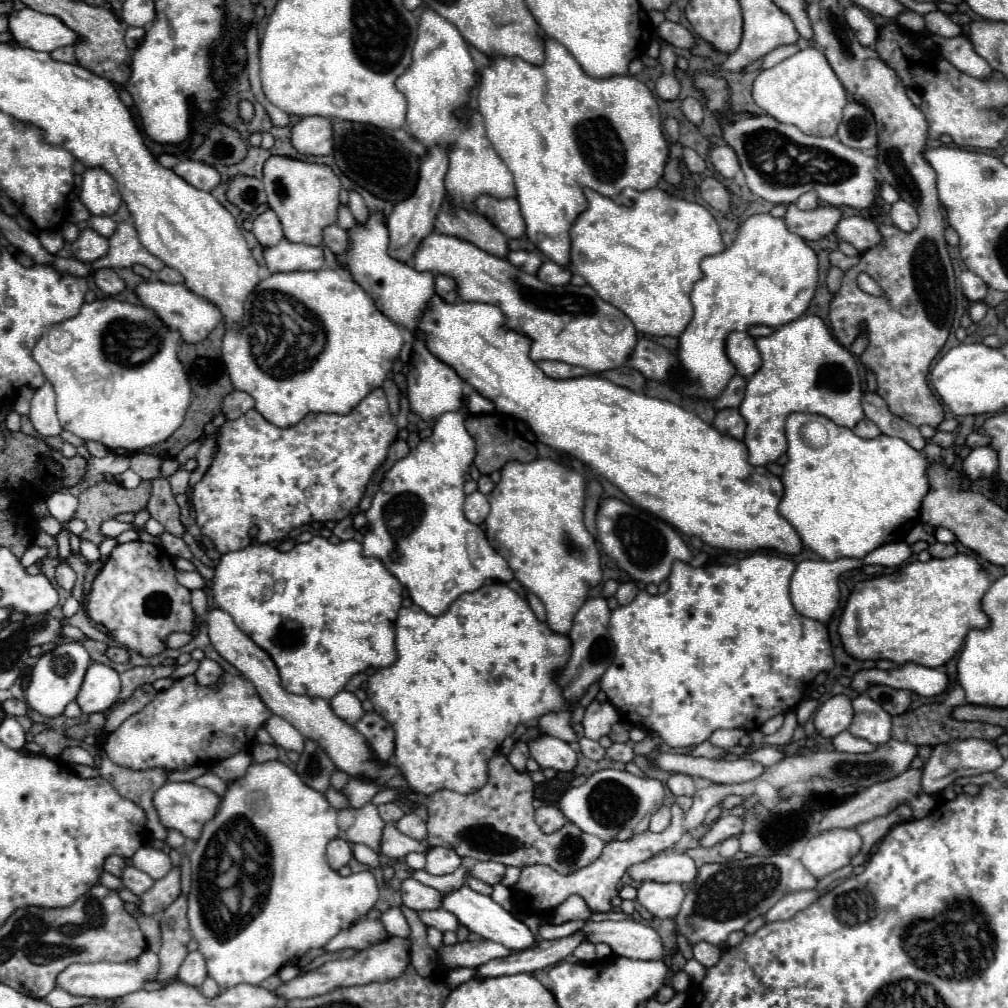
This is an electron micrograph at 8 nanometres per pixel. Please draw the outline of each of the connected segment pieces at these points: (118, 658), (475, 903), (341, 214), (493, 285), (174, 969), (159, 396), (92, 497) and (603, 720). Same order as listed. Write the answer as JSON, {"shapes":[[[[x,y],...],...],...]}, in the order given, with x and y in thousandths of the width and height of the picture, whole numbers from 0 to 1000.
{"shapes":[[[[111,641],[111,643],[107,643],[105,649],[107,649],[107,653],[109,653],[111,657],[127,657],[127,655],[129,655],[127,645],[121,643],[121,641]]],[[[458,879],[456,883],[450,883],[446,887],[440,887],[438,899],[442,903],[446,903],[448,907],[452,907],[452,911],[456,913],[456,917],[460,917],[464,923],[476,927],[482,933],[494,935],[494,937],[498,937],[498,938],[502,938],[506,942],[522,942],[522,940],[526,940],[532,935],[528,923],[520,915],[516,915],[512,909],[508,909],[496,897],[492,897],[486,889],[474,887],[466,879]]],[[[341,202],[335,204],[335,216],[333,216],[333,222],[339,224],[341,228],[347,228],[347,226],[353,224],[353,216],[351,216],[349,210],[345,208],[345,204],[341,204]]],[[[427,232],[411,252],[411,266],[417,270],[446,272],[454,280],[454,292],[460,300],[480,300],[494,304],[502,313],[502,325],[528,335],[526,355],[556,357],[577,363],[583,369],[601,369],[623,359],[633,339],[629,321],[617,308],[593,296],[585,284],[546,284],[530,272],[508,264],[502,256],[490,256],[470,242],[442,234]]],[[[177,889],[159,909],[161,942],[157,944],[159,962],[155,972],[169,974],[177,966],[177,958],[185,950],[185,937],[188,935],[188,923],[185,915],[185,889]]],[[[103,296],[81,302],[73,315],[67,315],[56,323],[71,331],[71,343],[58,351],[48,345],[46,333],[42,333],[34,343],[34,357],[40,361],[46,377],[56,387],[58,417],[62,425],[83,437],[101,438],[109,446],[123,444],[127,448],[135,448],[167,437],[181,423],[181,413],[188,403],[190,389],[185,367],[177,357],[179,329],[169,327],[153,308],[139,302]]],[[[141,476],[137,484],[127,486],[115,478],[97,478],[85,484],[77,496],[77,510],[75,514],[85,518],[85,528],[79,530],[79,536],[89,536],[93,540],[101,538],[99,520],[107,514],[113,514],[121,508],[139,508],[145,504],[145,498],[151,488],[151,478]]],[[[587,694],[581,700],[577,712],[579,728],[585,734],[595,734],[597,730],[605,728],[605,722],[611,716],[615,716],[615,706],[605,696],[593,696],[593,694]]]]}

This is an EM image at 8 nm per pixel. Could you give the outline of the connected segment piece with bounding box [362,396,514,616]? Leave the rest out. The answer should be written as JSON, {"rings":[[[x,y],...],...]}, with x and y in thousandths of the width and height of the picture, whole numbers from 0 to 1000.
{"rings":[[[460,393],[460,401],[454,409],[438,411],[425,435],[421,435],[407,450],[395,456],[389,466],[383,470],[387,478],[391,478],[387,488],[375,488],[369,496],[367,506],[363,508],[365,514],[365,530],[361,532],[361,550],[375,554],[397,577],[405,583],[407,593],[413,601],[423,605],[429,611],[442,607],[442,603],[460,587],[474,585],[482,575],[496,575],[506,577],[508,565],[504,558],[484,540],[482,530],[476,522],[464,518],[458,510],[460,500],[460,478],[462,470],[472,452],[470,435],[464,431],[460,419],[466,415],[464,409],[464,395]]]}

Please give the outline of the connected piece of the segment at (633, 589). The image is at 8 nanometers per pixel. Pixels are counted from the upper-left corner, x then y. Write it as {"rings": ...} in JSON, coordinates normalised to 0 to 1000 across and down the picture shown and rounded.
{"rings":[[[617,577],[615,583],[613,583],[613,587],[611,587],[611,595],[615,599],[621,599],[621,597],[627,597],[631,593],[631,589],[633,589],[631,577]]]}

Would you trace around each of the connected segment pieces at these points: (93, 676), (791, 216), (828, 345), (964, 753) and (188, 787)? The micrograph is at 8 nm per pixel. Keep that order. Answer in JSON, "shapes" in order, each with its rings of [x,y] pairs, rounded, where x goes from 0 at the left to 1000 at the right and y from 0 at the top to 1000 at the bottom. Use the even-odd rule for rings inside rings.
{"shapes":[[[[89,659],[85,665],[81,683],[77,687],[75,696],[79,698],[83,708],[101,706],[109,702],[119,688],[119,671],[113,663],[105,659]]],[[[788,202],[782,204],[778,214],[782,226],[798,238],[815,238],[827,230],[835,216],[835,208],[827,204],[812,204],[808,208],[792,208]]],[[[798,312],[792,317],[770,325],[764,333],[750,335],[750,345],[756,353],[756,363],[746,375],[742,375],[740,393],[734,401],[734,411],[742,421],[738,440],[742,444],[742,458],[746,462],[758,462],[762,458],[768,458],[780,448],[782,440],[778,433],[778,415],[784,409],[815,411],[815,413],[821,413],[831,423],[839,423],[839,425],[847,425],[857,415],[855,401],[853,401],[855,379],[851,371],[851,361],[847,353],[837,343],[833,343],[827,337],[827,333],[823,333],[813,313]]],[[[960,732],[960,734],[944,734],[944,736],[938,736],[938,738],[931,738],[925,744],[925,750],[923,750],[923,754],[919,756],[919,760],[915,764],[915,784],[919,788],[933,788],[948,772],[984,766],[984,764],[992,762],[994,756],[996,756],[996,752],[992,750],[990,742],[980,734]]],[[[165,776],[153,788],[153,800],[165,821],[196,833],[200,819],[212,812],[218,792],[192,776]]]]}

